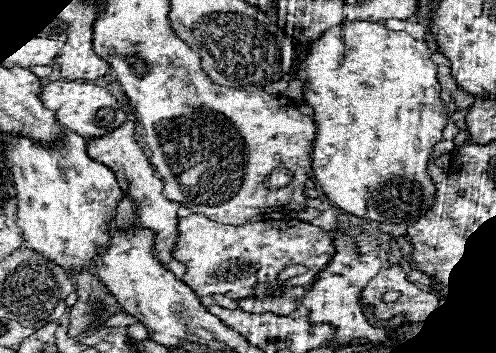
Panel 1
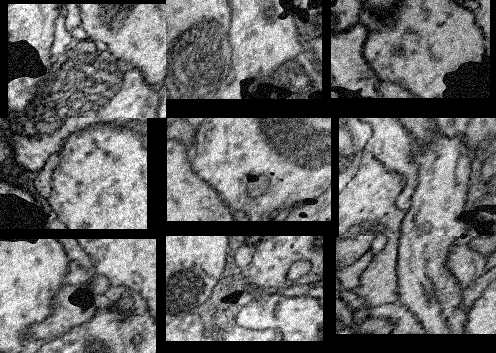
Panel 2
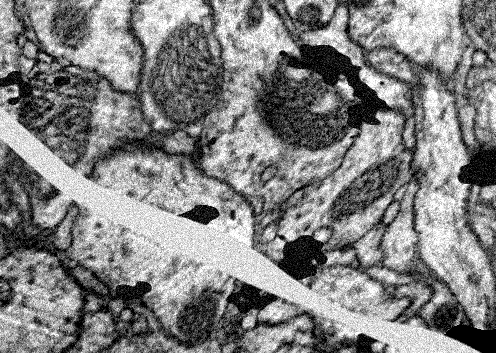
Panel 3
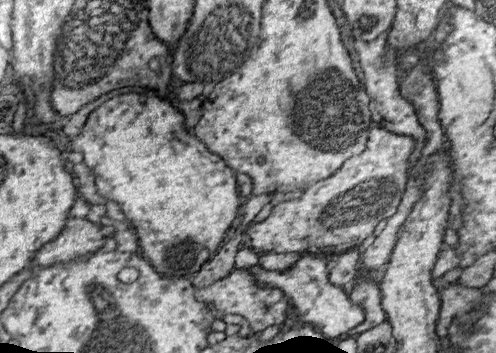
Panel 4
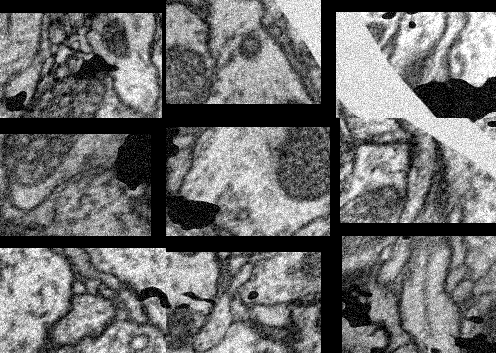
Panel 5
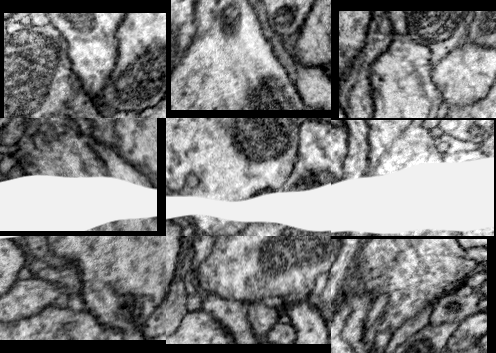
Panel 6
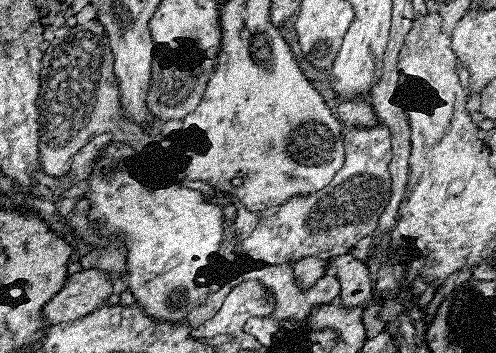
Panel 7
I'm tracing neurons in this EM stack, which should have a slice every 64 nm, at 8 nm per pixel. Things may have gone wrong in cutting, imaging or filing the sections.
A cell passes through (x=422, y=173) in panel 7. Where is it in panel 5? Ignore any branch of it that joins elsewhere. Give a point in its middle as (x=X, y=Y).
(x=479, y=174)

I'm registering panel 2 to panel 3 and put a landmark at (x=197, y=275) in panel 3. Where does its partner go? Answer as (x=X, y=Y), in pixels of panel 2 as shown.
(x=185, y=254)

